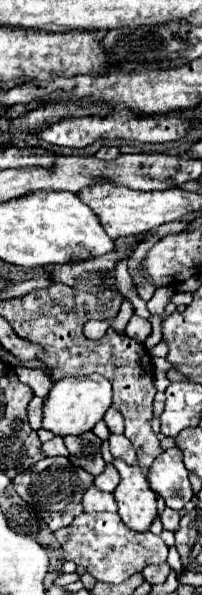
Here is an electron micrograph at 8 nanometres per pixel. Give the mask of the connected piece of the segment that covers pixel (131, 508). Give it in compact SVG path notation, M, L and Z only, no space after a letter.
M114 460L112 464L122 476L120 484L114 490L122 522L136 532L150 530L152 522L158 516L158 508L156 508L156 494L148 488L142 468L130 466L120 460Z

